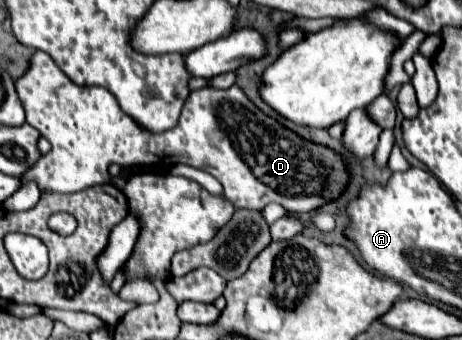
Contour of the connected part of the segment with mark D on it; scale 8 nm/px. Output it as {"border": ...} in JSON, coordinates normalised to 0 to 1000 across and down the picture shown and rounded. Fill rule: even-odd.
{"border":[[[78,153],[69,165],[65,206],[43,235],[35,235],[35,276],[56,324],[56,359],[87,382],[87,394],[113,418],[108,453],[91,459],[82,482],[48,518],[48,547],[61,535],[78,535],[91,571],[173,565],[195,547],[229,541],[238,529],[234,512],[238,482],[351,488],[351,494],[368,494],[377,482],[407,482],[459,512],[485,547],[485,571],[506,600],[506,612],[567,618],[576,600],[597,594],[615,606],[623,624],[667,629],[680,612],[732,582],[732,571],[745,559],[753,535],[753,500],[732,453],[723,453],[714,435],[645,406],[636,388],[610,376],[593,347],[571,341],[528,282],[528,271],[515,253],[502,253],[494,265],[437,259],[411,271],[411,282],[398,300],[385,371],[351,394],[320,394],[316,382],[307,382],[277,335],[260,324],[251,288],[229,259],[212,253],[173,259],[169,247],[152,241],[152,229],[139,229],[139,212],[100,153]]]}

